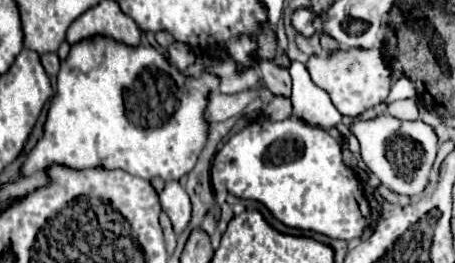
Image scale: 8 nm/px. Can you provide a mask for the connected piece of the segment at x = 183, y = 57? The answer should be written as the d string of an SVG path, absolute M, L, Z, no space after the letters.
M171 44L169 46L169 54L171 54L171 62L179 68L179 70L185 70L189 64L195 62L195 56L189 52L189 46L185 44Z

